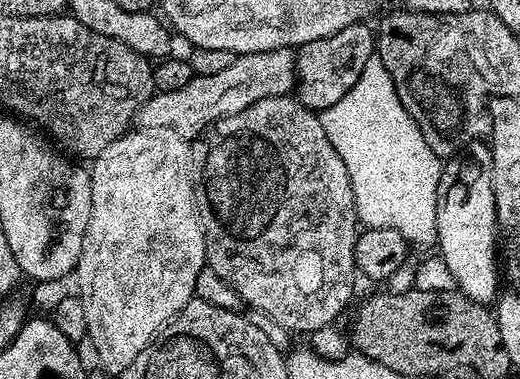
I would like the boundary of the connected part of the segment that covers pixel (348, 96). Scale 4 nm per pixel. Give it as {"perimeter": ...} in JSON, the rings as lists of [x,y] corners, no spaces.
{"perimeter":[[[376,57],[369,59],[363,73],[359,73],[359,81],[355,81],[335,105],[320,112],[319,118],[327,141],[335,145],[335,153],[339,153],[343,165],[347,165],[358,220],[365,227],[396,229],[414,248],[432,248],[437,242],[437,201],[441,194],[443,159],[427,145],[427,137],[423,137],[411,113],[403,109],[395,81],[391,81],[391,73],[387,73],[383,61]]]}

